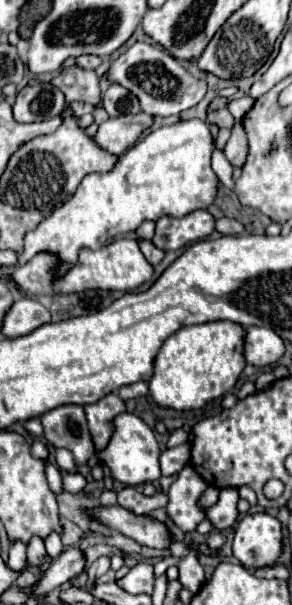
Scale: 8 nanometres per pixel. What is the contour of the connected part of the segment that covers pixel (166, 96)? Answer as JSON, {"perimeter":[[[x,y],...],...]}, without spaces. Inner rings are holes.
{"perimeter":[[[135,42],[125,54],[111,62],[109,78],[127,90],[131,90],[139,102],[141,110],[151,116],[171,116],[199,104],[207,92],[207,82],[195,78],[179,60],[169,56],[165,50],[155,48],[147,42]]]}

